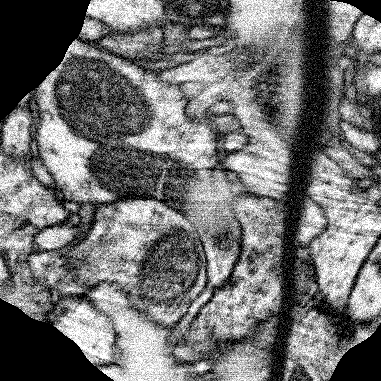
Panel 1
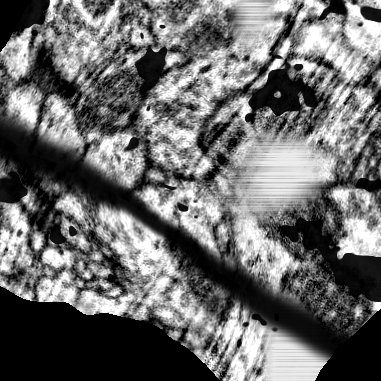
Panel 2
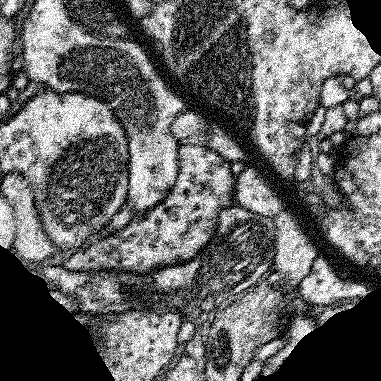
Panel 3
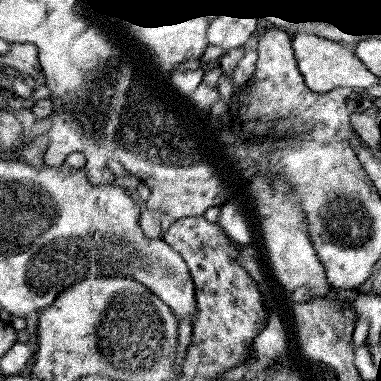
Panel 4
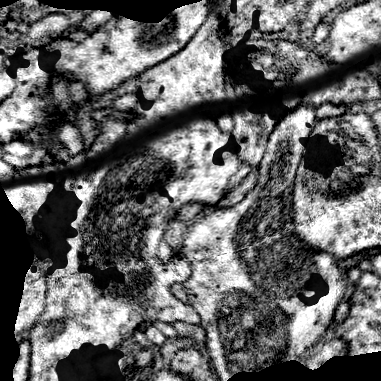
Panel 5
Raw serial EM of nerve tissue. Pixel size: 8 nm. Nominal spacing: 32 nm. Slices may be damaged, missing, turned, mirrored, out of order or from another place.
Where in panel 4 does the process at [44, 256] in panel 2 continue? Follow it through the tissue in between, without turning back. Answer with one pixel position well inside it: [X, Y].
[245, 70]

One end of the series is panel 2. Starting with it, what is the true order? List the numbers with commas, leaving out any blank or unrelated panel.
2, 1, 5, 4, 3

